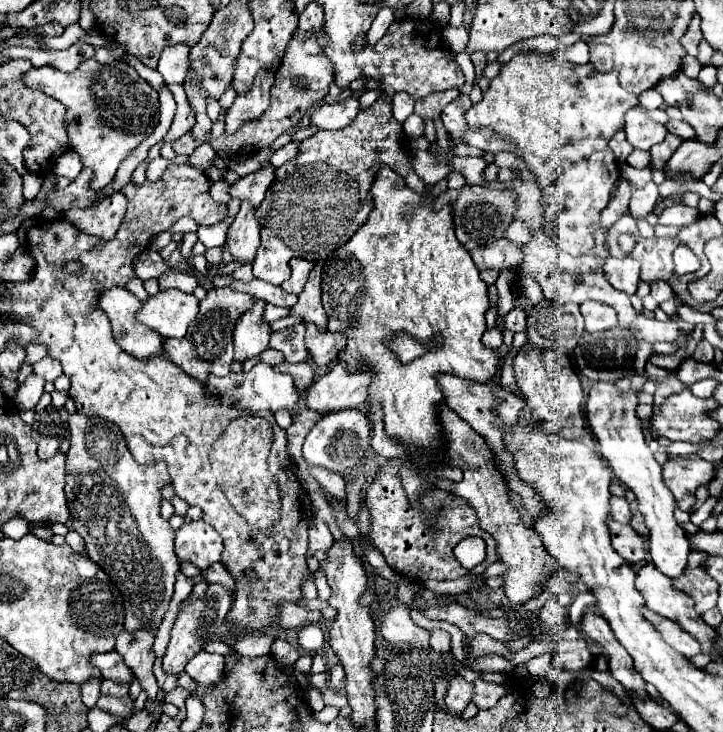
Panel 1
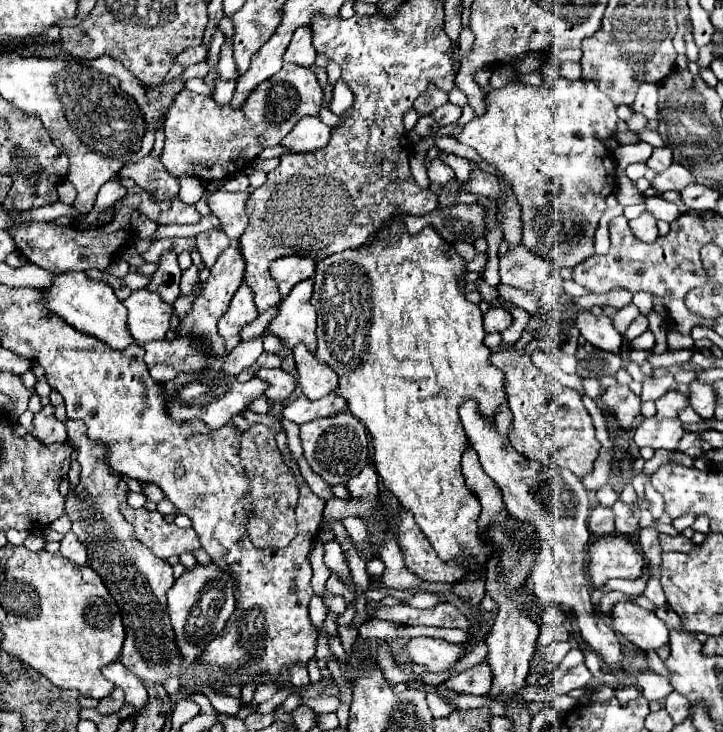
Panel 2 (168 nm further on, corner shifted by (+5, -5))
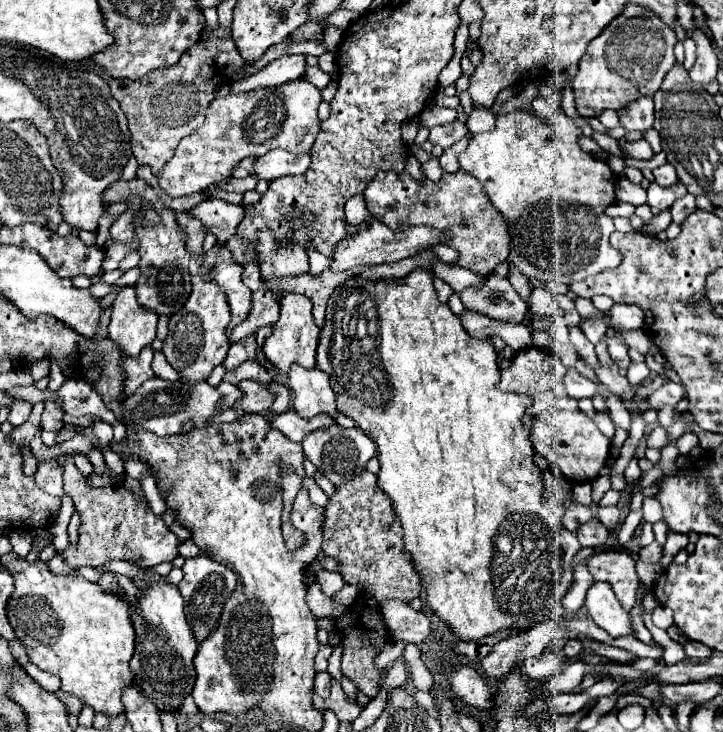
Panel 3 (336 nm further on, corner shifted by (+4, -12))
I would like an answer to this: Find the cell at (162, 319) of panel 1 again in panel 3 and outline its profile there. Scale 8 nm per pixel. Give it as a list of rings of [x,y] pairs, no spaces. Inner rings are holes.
[[[132,286],[118,292],[112,304],[112,320],[108,324],[108,338],[118,344],[126,356],[138,356],[144,346],[156,338],[158,316],[152,312],[142,312],[136,304]]]

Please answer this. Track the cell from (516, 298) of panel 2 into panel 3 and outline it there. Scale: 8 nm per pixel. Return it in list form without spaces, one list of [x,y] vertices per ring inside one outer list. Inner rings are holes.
[[[544,286],[534,288],[530,300],[532,300],[530,312],[534,312],[536,316],[552,316],[552,314],[558,312],[558,306],[556,306],[554,296]]]

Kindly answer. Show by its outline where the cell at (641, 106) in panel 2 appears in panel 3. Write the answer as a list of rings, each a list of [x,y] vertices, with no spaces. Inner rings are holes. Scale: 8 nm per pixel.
[[[640,98],[618,110],[618,120],[624,130],[648,130],[654,124],[654,102],[652,98]]]

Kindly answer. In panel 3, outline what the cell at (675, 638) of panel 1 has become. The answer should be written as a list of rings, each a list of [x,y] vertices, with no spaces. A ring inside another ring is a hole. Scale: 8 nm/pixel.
[[[594,582],[586,594],[584,606],[590,618],[610,636],[632,634],[630,614],[624,612],[624,608],[620,608],[620,602],[616,600],[610,584]]]

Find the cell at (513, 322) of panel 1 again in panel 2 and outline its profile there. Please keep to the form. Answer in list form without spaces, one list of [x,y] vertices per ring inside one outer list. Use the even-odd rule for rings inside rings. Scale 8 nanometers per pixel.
[[[491,307],[485,313],[485,333],[503,333],[513,323],[513,317],[507,309]]]

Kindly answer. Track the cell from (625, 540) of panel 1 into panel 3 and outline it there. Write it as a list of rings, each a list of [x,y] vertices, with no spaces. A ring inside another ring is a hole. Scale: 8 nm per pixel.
[[[610,550],[610,552],[596,552],[588,558],[590,572],[594,580],[608,582],[616,592],[622,608],[630,612],[636,604],[636,588],[638,588],[638,574],[636,562],[630,554]]]

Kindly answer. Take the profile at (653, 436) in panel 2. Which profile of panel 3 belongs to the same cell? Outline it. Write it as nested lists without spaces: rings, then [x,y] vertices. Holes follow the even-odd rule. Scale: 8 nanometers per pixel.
[[[656,426],[656,428],[650,432],[650,436],[646,438],[646,444],[648,444],[650,448],[662,450],[662,448],[666,446],[666,430],[664,430],[662,426]]]

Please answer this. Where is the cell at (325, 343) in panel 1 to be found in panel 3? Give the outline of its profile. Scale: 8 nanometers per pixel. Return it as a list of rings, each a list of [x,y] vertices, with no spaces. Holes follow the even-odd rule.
[[[292,366],[288,374],[288,384],[292,392],[292,406],[302,418],[312,418],[318,414],[328,414],[338,426],[354,426],[352,418],[336,410],[336,394],[330,388],[330,378],[326,372],[312,368]]]

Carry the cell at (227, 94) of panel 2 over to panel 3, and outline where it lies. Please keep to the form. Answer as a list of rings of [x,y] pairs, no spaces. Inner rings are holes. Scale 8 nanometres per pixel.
[[[302,54],[284,56],[284,58],[274,60],[272,64],[268,64],[260,72],[246,76],[246,78],[238,80],[236,84],[232,84],[232,92],[242,94],[242,92],[248,92],[248,90],[264,88],[264,86],[280,86],[280,84],[302,78],[304,70],[306,70],[306,60],[304,60]]]

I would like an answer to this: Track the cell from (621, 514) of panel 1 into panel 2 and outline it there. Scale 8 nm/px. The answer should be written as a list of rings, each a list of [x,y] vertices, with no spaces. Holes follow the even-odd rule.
[[[597,505],[589,517],[589,529],[591,529],[593,537],[615,533],[615,513],[607,507]]]

